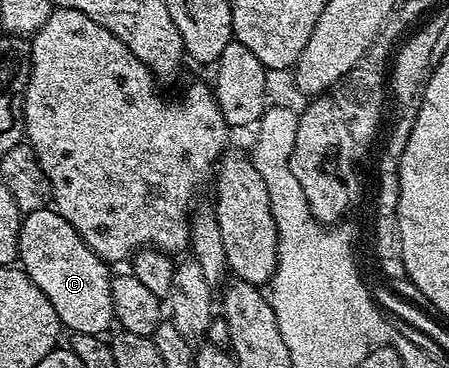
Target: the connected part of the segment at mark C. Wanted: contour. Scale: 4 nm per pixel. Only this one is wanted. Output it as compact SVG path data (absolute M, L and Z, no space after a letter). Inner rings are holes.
M54 208L38 209L22 218L17 261L29 279L41 287L45 299L53 303L53 311L57 311L64 330L103 335L113 325L113 273L107 270L110 269L108 262L101 260Z

